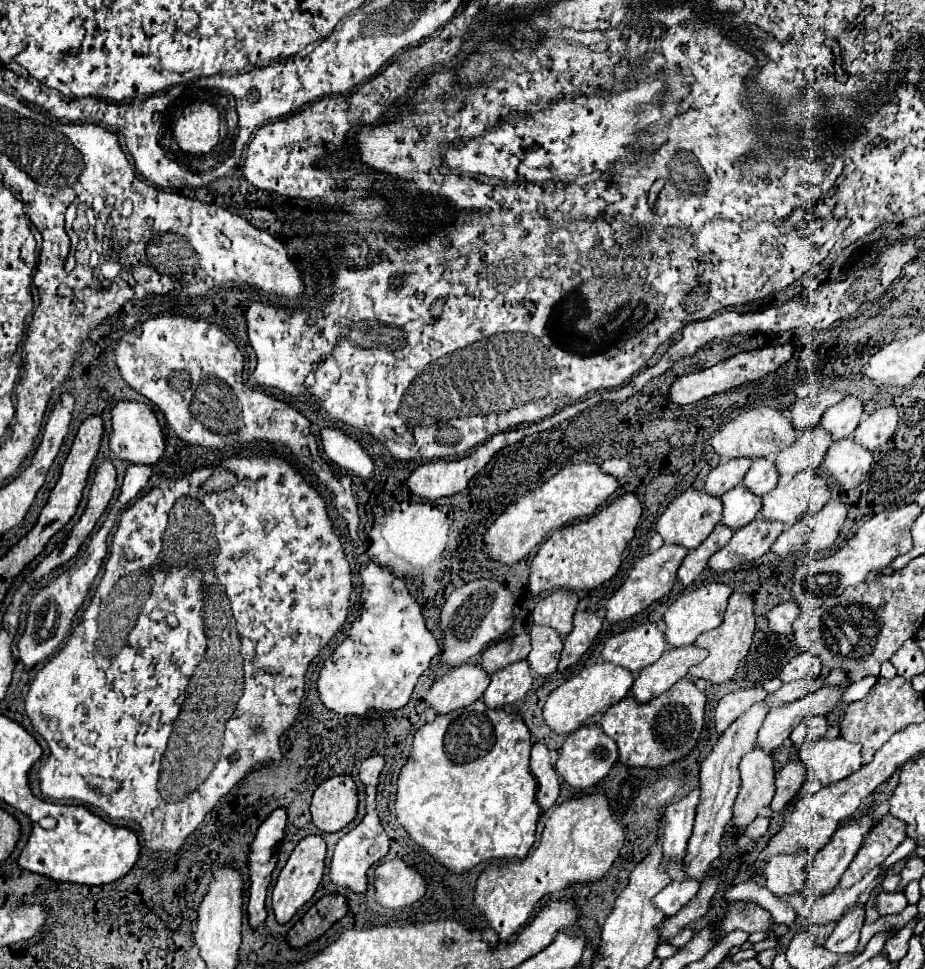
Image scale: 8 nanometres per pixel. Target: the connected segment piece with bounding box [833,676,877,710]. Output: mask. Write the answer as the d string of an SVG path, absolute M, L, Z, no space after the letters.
M868 676L859 682L852 683L833 710L845 710L850 703L864 699L875 685L876 681L876 677Z

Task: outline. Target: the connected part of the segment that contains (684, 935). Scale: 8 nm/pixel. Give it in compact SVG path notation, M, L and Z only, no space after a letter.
M682 929L682 931L680 931L680 933L676 933L674 937L670 937L670 939L668 939L668 943L670 943L672 947L678 947L678 949L680 949L680 947L684 947L684 945L692 939L692 935L694 935L694 933L692 933L690 929Z

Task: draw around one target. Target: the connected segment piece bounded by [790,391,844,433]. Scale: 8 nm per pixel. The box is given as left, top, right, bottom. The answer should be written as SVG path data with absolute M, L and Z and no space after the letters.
M824 391L824 393L816 393L816 395L810 395L810 397L804 397L804 399L796 401L790 409L794 429L800 433L800 431L806 431L808 427L818 425L824 411L828 407L832 407L836 401L840 401L842 397L844 397L842 393Z

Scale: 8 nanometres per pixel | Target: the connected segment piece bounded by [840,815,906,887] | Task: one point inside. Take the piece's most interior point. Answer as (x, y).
(886, 836)

